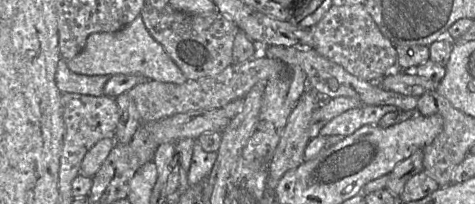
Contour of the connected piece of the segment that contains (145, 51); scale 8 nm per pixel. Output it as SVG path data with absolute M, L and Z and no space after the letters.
M140 16L121 30L89 35L83 50L66 63L71 71L81 75L135 75L150 81L179 85L187 81L162 45L150 35Z

